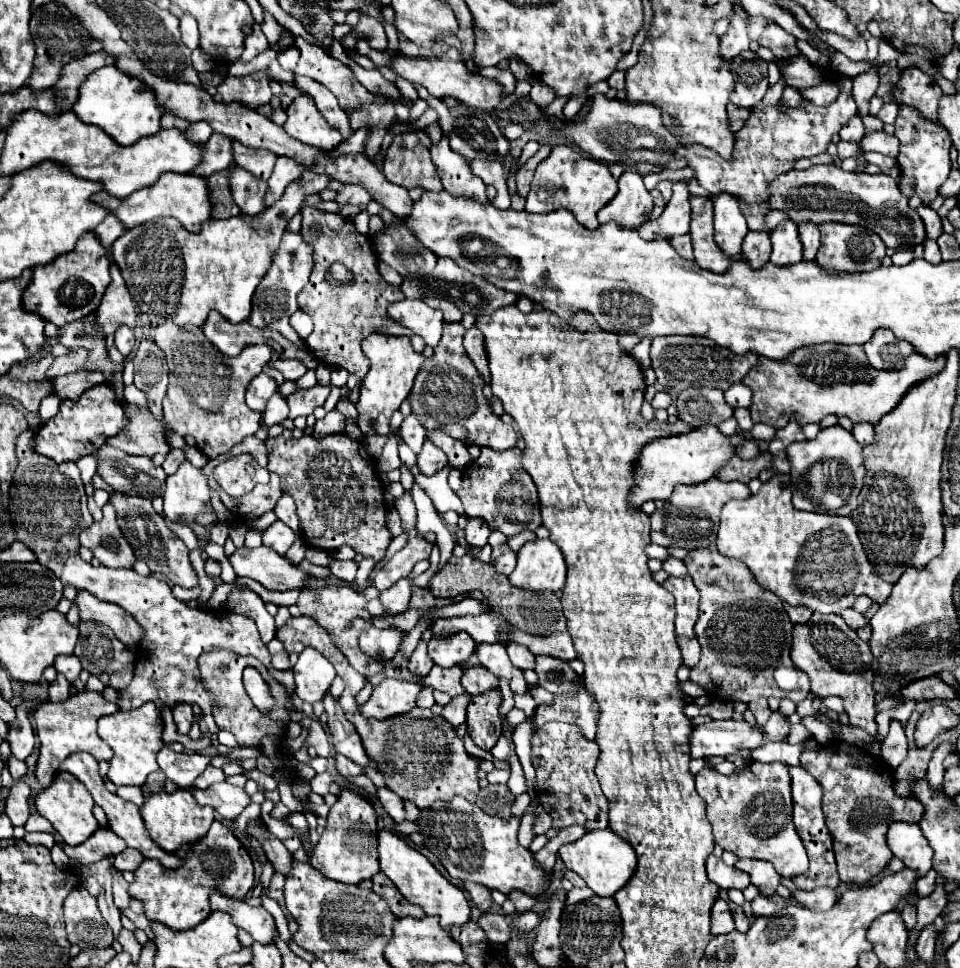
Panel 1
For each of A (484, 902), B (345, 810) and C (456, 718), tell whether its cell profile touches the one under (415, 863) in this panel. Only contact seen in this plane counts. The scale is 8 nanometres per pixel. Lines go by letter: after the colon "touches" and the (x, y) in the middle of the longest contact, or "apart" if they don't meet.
A: touches (468, 897)
B: touches (377, 850)
C: apart

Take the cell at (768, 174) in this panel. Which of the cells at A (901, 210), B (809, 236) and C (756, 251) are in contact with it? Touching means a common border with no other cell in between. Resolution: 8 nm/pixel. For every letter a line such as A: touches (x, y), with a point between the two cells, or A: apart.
A: touches (774, 179)
B: apart
C: apart

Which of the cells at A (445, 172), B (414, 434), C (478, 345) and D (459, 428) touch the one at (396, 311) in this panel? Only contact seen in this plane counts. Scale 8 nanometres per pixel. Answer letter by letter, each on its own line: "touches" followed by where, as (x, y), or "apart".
A: apart
B: apart
C: apart
D: touches (441, 336)

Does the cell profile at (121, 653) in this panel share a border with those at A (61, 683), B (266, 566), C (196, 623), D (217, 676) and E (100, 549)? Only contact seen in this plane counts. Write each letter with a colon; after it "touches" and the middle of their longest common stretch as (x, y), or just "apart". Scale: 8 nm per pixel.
A: apart
B: apart
C: touches (134, 660)
D: apart
E: apart

